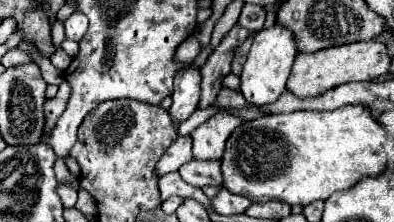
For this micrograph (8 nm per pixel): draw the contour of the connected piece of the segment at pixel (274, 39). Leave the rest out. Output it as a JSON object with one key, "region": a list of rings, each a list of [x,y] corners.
{"region":[[[271,26],[267,30],[259,30],[253,46],[249,50],[247,62],[241,72],[241,94],[249,106],[267,106],[273,104],[283,92],[285,92],[285,82],[289,78],[293,60],[297,56],[297,44],[291,34],[291,30],[283,26]]]}

